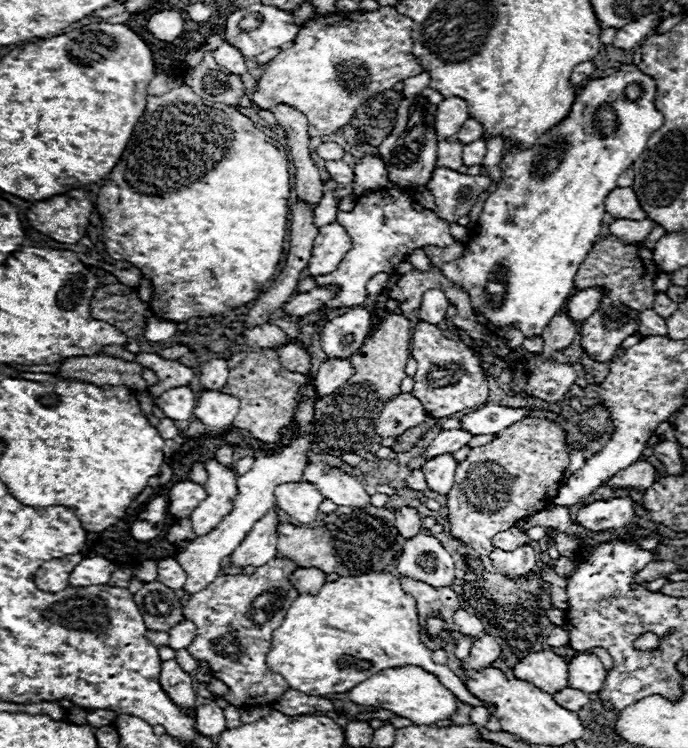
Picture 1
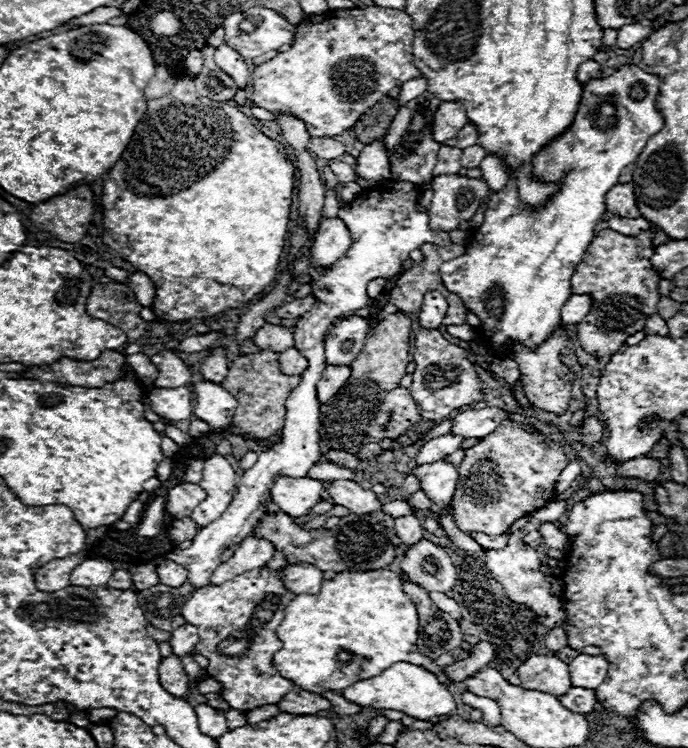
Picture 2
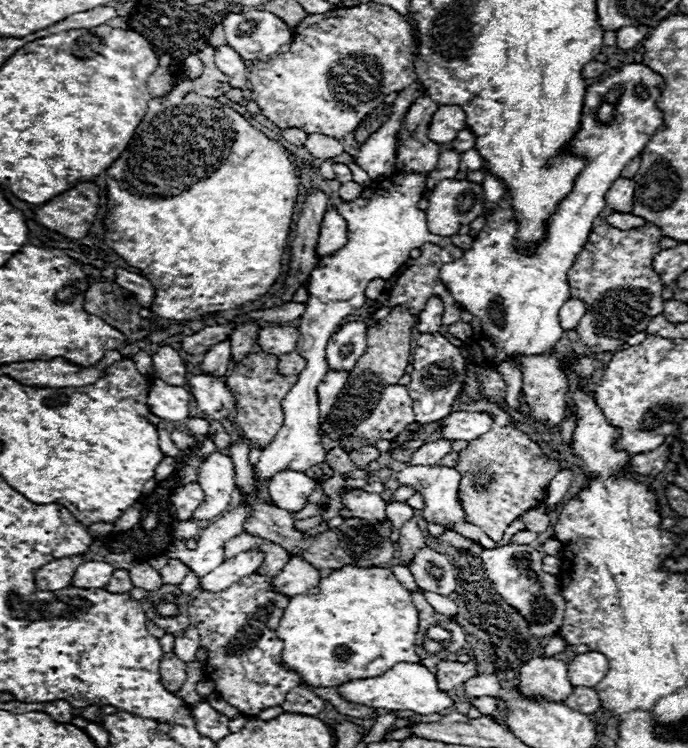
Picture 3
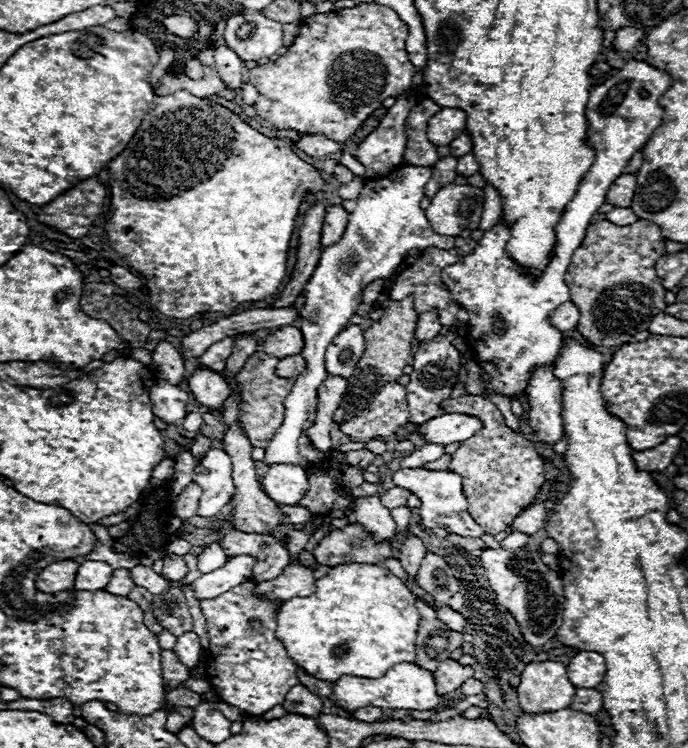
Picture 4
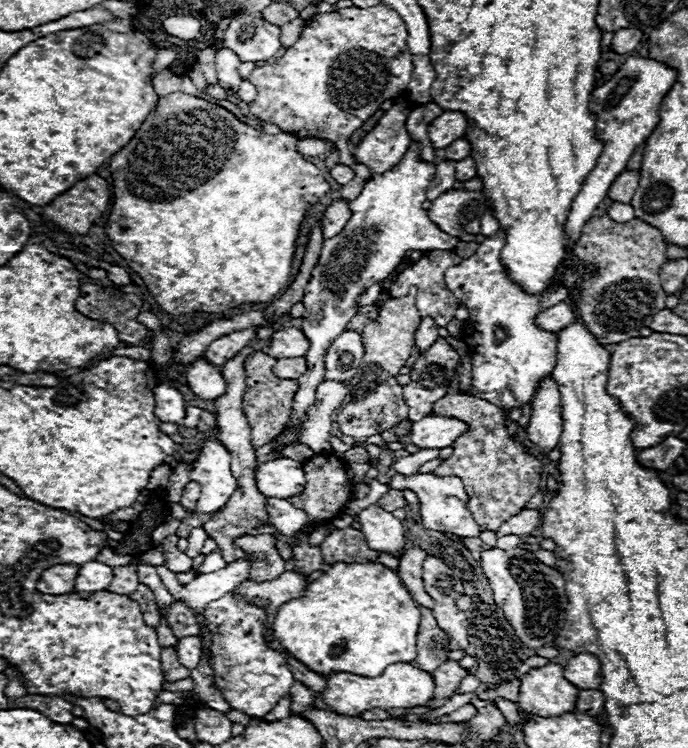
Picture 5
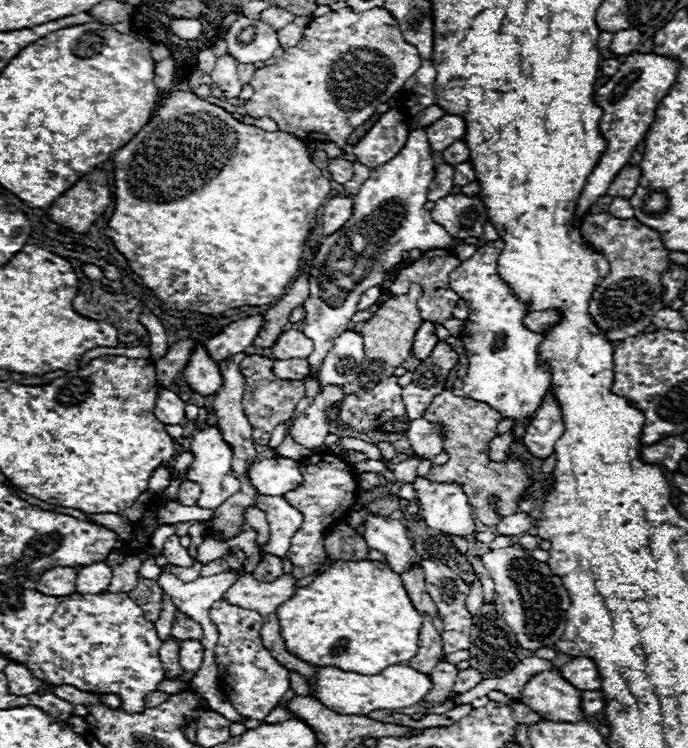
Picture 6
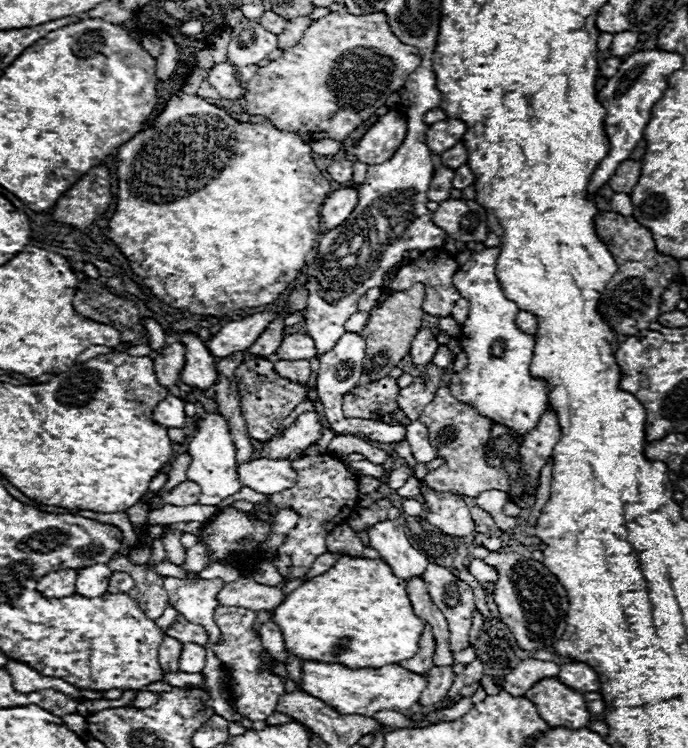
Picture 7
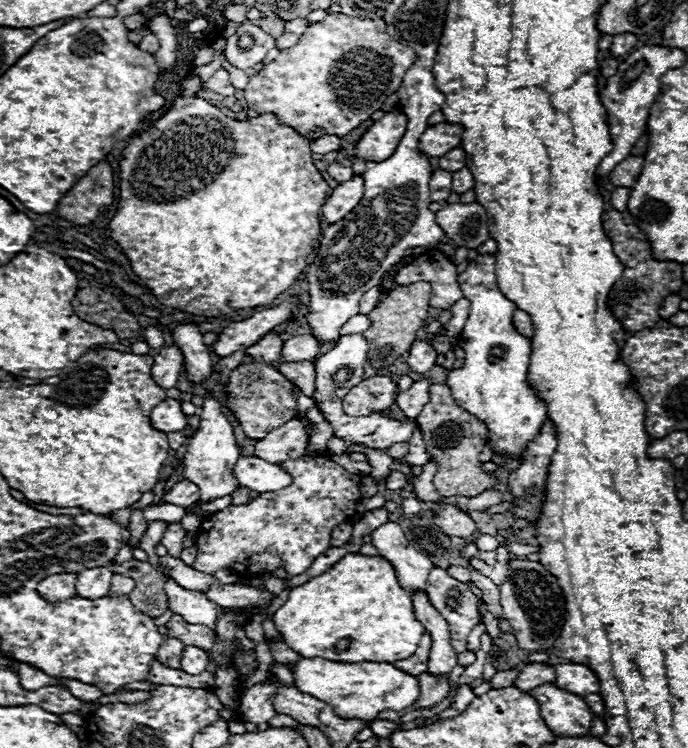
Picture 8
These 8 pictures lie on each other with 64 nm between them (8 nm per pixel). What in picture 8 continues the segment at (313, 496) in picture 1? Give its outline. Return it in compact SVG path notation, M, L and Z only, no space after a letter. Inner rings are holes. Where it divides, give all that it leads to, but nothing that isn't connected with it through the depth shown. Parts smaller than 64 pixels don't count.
M256 456L238 458L238 462L234 466L234 476L242 486L246 486L258 494L276 492L276 490L288 488L292 484L292 476L286 470L282 470L280 464L272 464L262 458L256 458Z

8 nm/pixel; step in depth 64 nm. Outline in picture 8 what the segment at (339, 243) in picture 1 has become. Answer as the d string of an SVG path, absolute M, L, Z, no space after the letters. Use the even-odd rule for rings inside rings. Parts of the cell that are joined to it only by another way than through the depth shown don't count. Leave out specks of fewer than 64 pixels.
M354 176L352 182L344 182L338 188L334 188L334 192L330 194L330 198L322 206L324 220L328 224L332 224L332 222L338 222L340 218L344 218L348 212L352 212L352 208L362 198L362 190L364 190L362 176Z

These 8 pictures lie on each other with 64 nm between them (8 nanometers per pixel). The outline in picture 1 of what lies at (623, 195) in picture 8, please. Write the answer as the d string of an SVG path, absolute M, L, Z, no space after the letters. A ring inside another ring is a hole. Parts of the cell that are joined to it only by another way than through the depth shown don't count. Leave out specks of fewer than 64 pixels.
M614 220L610 224L610 234L628 244L642 242L650 234L652 224L652 220Z

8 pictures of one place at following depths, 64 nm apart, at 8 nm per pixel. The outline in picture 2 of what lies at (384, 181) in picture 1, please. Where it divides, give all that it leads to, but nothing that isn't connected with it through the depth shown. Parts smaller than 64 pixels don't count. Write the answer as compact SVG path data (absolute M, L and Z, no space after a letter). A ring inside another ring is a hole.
M382 140L368 144L362 154L358 156L356 172L366 178L368 186L374 186L378 182L384 182L390 178L390 164L388 164L388 154L384 150Z

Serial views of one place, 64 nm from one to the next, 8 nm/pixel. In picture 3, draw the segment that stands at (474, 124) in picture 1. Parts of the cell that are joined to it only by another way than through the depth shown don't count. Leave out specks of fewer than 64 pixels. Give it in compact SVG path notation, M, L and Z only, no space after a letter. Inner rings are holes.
M464 128L464 130L460 130L460 134L452 140L452 148L454 148L456 152L466 152L466 150L474 148L474 140L476 140L476 136L472 134L472 130Z

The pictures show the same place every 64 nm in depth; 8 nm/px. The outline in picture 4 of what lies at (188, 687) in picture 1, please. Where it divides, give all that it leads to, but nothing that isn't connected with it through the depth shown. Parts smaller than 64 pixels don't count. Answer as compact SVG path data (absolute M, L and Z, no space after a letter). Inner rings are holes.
M164 650L162 654L162 678L168 690L178 688L190 678L190 670L178 660L178 656L172 650Z

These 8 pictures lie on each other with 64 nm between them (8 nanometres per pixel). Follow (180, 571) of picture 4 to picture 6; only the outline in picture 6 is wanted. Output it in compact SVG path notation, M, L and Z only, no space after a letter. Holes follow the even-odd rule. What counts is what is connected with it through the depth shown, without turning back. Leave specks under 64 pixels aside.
M174 534L164 542L164 556L168 560L168 564L172 566L180 566L180 568L190 568L192 566L192 558L188 556L188 550L180 546L180 538Z

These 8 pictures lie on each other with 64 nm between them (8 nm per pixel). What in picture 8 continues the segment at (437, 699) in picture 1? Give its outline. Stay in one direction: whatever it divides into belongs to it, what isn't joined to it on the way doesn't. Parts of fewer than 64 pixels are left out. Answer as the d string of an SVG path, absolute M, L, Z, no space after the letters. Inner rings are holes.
M302 658L294 668L294 682L300 692L320 698L340 718L360 718L360 720L376 720L378 712L394 710L400 712L412 706L420 694L420 682L416 676L406 674L394 664L348 664L348 662L330 662L322 658Z

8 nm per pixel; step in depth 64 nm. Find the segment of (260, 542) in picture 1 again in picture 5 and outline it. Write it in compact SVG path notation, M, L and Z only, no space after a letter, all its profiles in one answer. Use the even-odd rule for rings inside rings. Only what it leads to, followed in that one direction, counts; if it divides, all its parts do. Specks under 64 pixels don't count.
M240 558L222 570L198 574L188 586L180 586L176 574L172 574L166 566L156 566L156 572L176 600L184 600L194 612L204 612L208 602L222 598L250 576L250 560Z

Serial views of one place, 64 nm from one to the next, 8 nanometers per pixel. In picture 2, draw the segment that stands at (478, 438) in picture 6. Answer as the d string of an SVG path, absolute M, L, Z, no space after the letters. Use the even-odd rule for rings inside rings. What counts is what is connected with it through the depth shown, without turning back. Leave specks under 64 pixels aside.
M504 422L480 444L468 448L464 462L458 466L460 482L452 496L454 524L466 534L504 534L518 518L528 516L554 498L554 484L566 464L568 456L558 442L548 436L544 438L530 424Z

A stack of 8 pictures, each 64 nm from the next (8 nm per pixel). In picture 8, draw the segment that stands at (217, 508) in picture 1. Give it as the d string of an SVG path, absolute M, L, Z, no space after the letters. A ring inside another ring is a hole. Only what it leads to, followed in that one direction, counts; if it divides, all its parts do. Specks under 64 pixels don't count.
M212 396L206 398L200 418L200 428L190 438L190 444L184 452L184 478L200 488L200 502L212 502L216 498L230 496L240 486L232 474L234 464L240 458L240 448L234 438L234 428L222 412L218 400L214 400Z

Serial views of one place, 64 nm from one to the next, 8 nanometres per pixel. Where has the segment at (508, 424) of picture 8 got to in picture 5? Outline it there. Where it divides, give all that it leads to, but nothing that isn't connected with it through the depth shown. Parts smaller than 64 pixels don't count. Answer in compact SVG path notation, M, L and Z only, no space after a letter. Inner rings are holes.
M498 230L488 240L484 240L476 254L462 260L458 266L452 266L444 272L448 290L454 298L462 302L470 318L464 324L462 340L470 348L472 356L472 396L484 398L500 408L516 408L532 402L534 390L542 376L552 374L556 364L556 346L558 334L540 330L536 326L536 316L560 302L568 300L568 290L562 286L560 268L556 280L540 294L528 294L520 284L516 284L500 260L500 252L506 244L506 234Z

